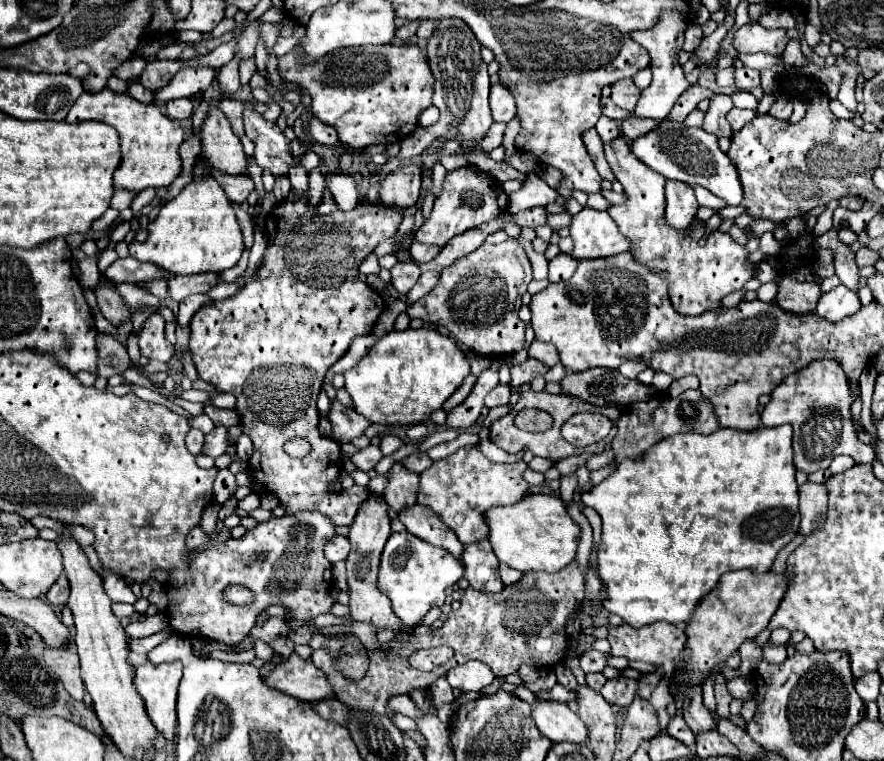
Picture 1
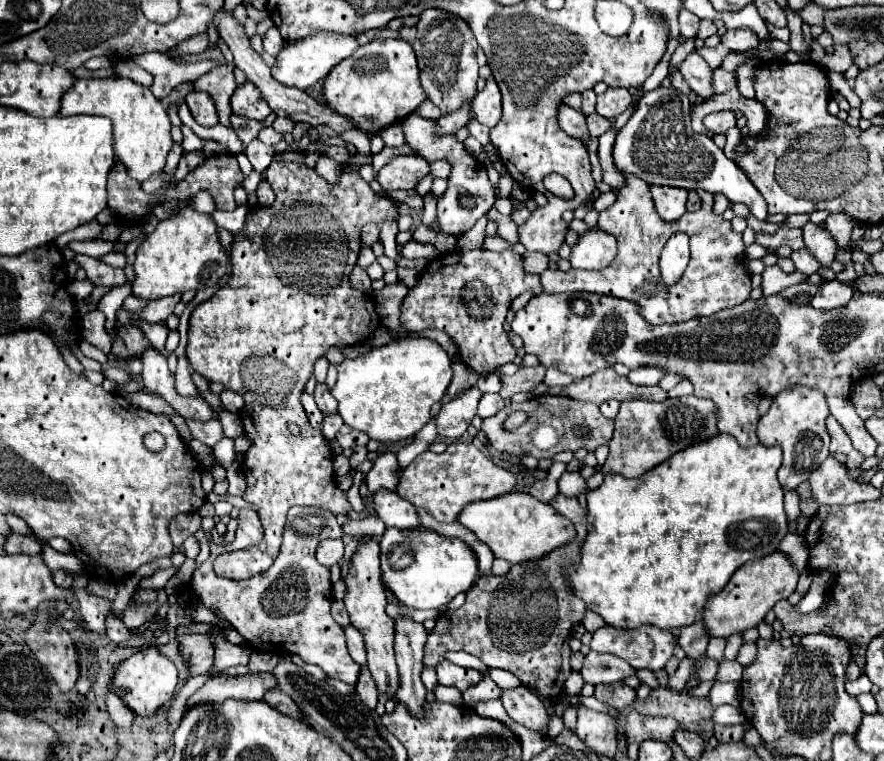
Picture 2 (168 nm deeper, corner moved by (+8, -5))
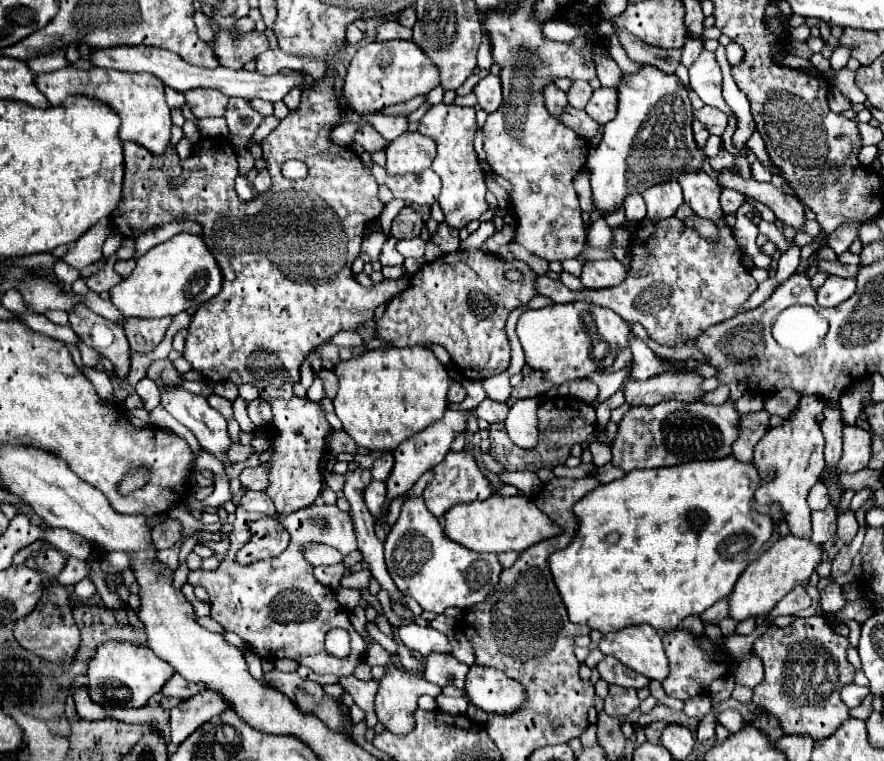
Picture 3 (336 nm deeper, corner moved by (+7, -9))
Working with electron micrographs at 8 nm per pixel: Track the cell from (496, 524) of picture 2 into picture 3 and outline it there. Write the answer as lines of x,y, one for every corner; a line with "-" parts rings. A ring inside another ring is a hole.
492,494
488,500
460,504
448,510
444,516
444,532
454,542
474,550
474,552
524,552
526,548
544,542
548,538
564,534
564,528
558,526
554,520
546,518
530,498
524,494
516,496
500,496

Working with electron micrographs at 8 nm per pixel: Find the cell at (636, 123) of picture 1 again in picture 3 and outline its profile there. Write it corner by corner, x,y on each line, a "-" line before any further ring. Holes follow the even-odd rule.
572,106
566,108
566,114
562,114
562,124
570,126
576,134
580,134
586,140
592,140
598,134
598,122
594,122
584,110
574,110

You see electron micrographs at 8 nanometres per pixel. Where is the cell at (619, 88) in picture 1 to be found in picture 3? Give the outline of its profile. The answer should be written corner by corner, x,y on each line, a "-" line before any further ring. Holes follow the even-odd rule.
598,88
594,90
590,102
586,104
586,112
600,124
608,124
618,112
618,92
616,88

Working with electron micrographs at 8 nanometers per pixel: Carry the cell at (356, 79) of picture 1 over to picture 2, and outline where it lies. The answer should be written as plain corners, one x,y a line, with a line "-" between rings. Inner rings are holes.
375,38
373,42
359,46
353,56
345,58
333,68
333,72
329,72
323,94
327,98
327,106
339,114
351,116
355,126
363,132
375,132
401,122
425,100
425,92
419,82
417,58
411,44
401,38

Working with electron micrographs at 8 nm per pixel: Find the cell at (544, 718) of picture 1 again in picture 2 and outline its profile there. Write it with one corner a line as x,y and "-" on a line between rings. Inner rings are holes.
527,686
501,690
501,702
507,714
525,728
531,728
535,732
545,732
549,728
545,704

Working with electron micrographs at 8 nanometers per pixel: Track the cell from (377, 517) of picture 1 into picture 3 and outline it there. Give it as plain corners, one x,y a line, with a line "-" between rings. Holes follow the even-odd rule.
394,664
386,666
384,676
378,680
378,692
376,692
376,714
378,720
386,726
386,730
394,730
400,734
406,734
414,728
414,708
416,700
423,694
437,697
442,689
425,679
412,678
408,672
396,668

